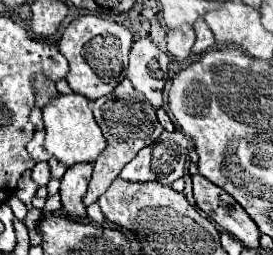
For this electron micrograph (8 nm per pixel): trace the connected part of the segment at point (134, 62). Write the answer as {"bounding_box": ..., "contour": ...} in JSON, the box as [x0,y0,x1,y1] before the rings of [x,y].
{"bounding_box":[127,39,169,109],"contour":[[[139,39],[133,43],[127,67],[127,79],[133,83],[137,91],[141,91],[153,109],[163,105],[163,85],[165,79],[157,77],[159,71],[167,71],[169,55],[157,49],[151,39]]]}

